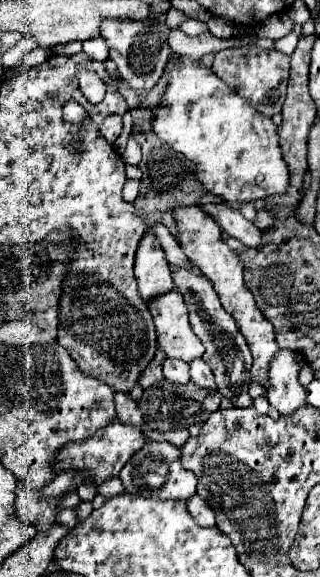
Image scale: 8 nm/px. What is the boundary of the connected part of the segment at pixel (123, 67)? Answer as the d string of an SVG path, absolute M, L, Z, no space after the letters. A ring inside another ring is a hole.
M154 17L132 21L132 19L106 19L100 27L102 37L108 41L110 47L110 59L118 65L118 71L122 79L136 91L136 93L148 93L156 81L160 79L166 61L170 59L168 49L168 27L164 21L158 21Z

